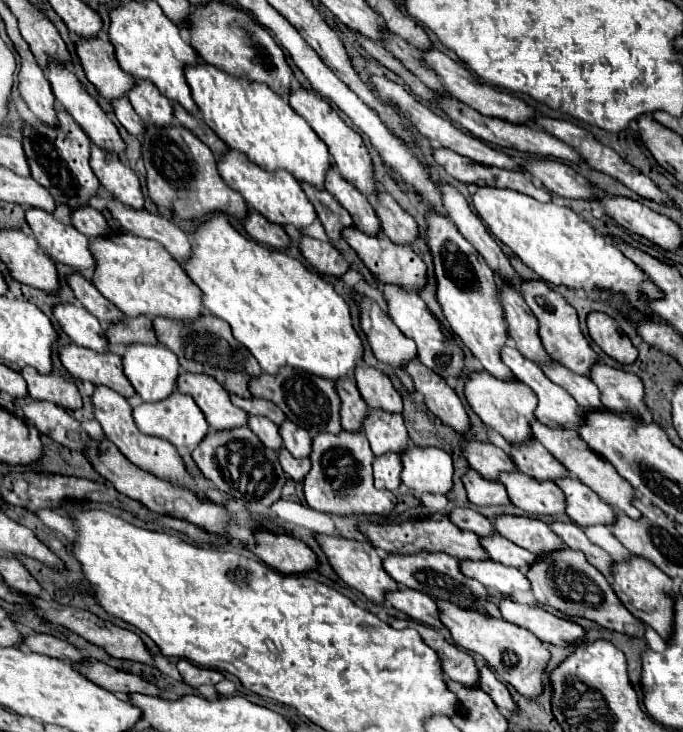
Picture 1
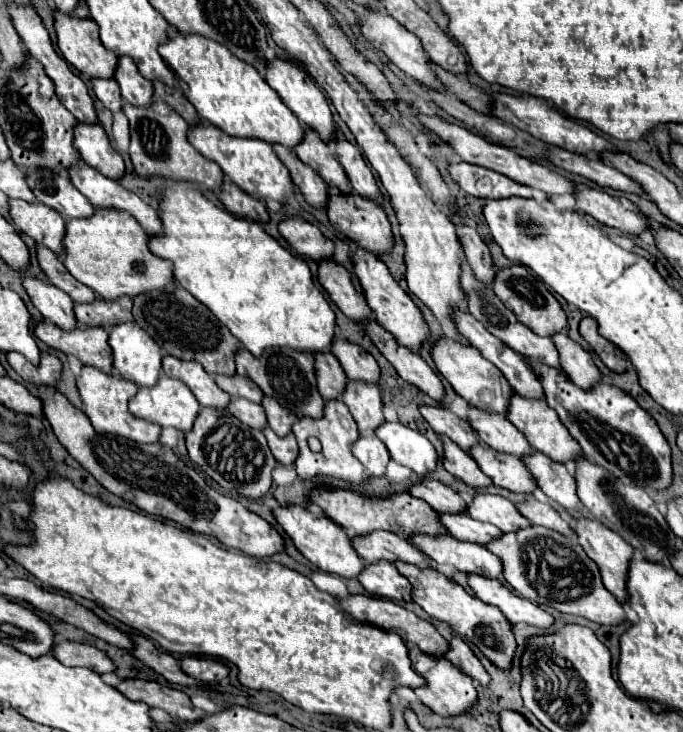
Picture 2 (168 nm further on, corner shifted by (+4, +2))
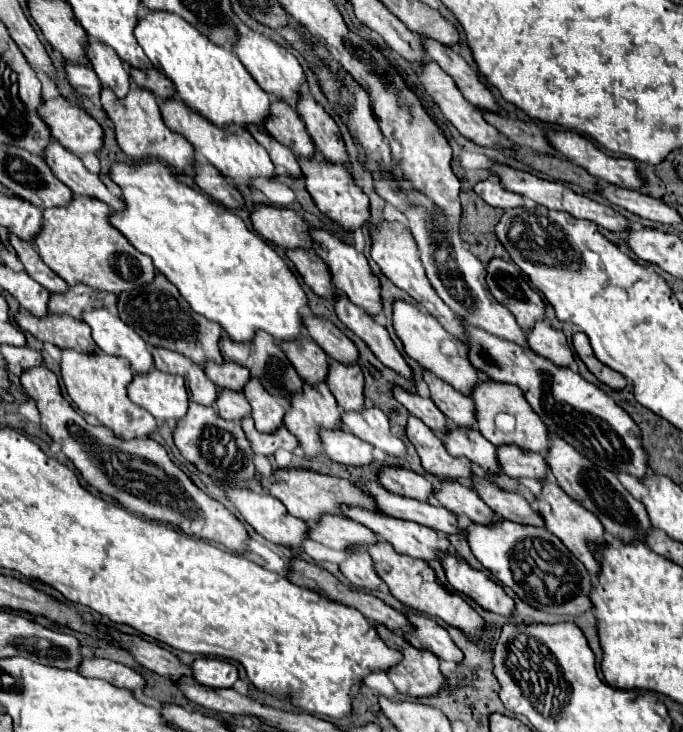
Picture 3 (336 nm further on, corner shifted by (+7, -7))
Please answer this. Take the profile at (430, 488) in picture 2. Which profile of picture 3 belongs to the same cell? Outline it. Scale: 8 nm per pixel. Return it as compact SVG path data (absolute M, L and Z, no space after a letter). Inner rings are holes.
M384 466L378 470L376 476L378 476L378 482L386 490L400 494L400 496L408 496L408 498L426 502L434 492L434 486L424 476L420 476L412 470L400 468L400 466Z

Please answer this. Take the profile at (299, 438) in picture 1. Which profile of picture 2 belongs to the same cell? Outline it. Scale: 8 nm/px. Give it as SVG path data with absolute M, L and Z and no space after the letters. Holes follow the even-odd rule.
M265 397L263 399L263 409L265 409L265 415L267 415L267 423L269 427L279 435L289 435L293 425L297 423L297 415L293 415L291 411L283 409L279 403L275 403L275 399L271 397Z

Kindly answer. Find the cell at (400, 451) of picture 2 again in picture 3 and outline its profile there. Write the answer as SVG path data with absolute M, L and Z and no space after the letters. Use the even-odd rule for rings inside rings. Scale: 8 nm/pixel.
M364 406L360 412L342 412L342 428L382 448L386 454L402 456L406 452L404 442L390 432L388 416L378 406Z

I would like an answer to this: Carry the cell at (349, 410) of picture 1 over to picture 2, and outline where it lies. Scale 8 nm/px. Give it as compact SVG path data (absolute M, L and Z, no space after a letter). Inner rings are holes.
M323 351L315 355L315 369L317 369L317 387L325 401L341 399L345 387L347 387L347 375L341 367L341 363L335 359L331 351Z

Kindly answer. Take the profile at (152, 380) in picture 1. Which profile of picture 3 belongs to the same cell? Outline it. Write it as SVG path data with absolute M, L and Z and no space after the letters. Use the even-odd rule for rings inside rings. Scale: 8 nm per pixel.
M92 308L84 312L82 320L92 328L92 338L100 346L100 350L128 358L136 374L144 374L154 366L146 342L136 334L134 328L128 328L128 324L124 324L106 308Z

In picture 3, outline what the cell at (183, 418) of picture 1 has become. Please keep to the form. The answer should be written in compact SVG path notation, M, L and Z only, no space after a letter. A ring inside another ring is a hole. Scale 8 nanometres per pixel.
M158 368L146 374L134 374L132 384L128 384L128 396L160 422L176 422L188 410L184 378L160 372Z

